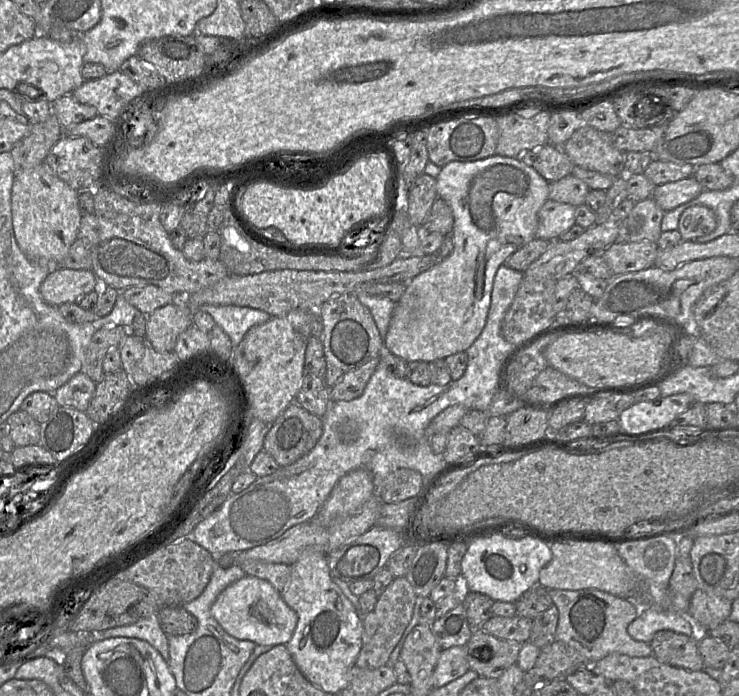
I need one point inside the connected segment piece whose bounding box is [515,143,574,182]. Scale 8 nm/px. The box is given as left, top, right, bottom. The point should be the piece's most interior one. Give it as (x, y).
(552, 163)

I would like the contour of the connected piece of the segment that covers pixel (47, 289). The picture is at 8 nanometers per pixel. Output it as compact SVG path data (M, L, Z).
M55 268L50 271L47 278L43 281L40 287L40 293L47 303L59 307L64 303L77 303L83 296L99 288L99 280L91 269L76 270Z

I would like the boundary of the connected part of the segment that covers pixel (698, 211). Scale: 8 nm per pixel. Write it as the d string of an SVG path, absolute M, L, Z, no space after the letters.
M700 205L686 208L680 216L678 231L684 241L694 241L696 238L710 234L717 226L715 212Z

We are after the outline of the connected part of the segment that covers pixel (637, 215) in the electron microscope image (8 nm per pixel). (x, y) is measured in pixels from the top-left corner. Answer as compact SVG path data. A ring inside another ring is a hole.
M652 198L636 202L630 214L621 221L616 242L657 242L664 214Z

